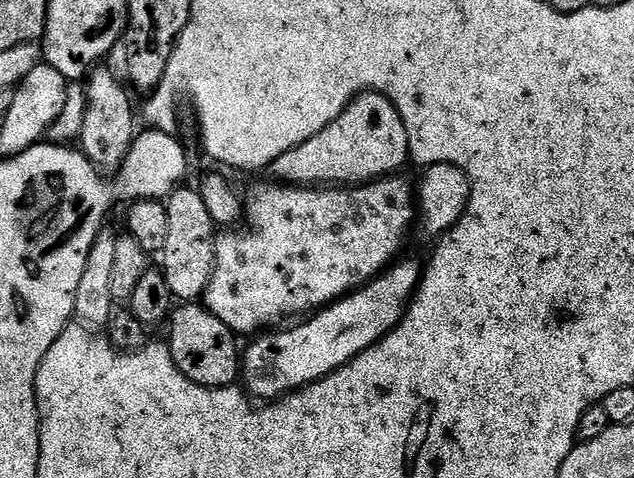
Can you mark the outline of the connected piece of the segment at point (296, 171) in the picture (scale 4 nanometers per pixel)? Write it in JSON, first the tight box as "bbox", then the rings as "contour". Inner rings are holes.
{"bbox":[270,91,409,187],"contour":[[[369,91],[357,93],[355,99],[348,104],[342,115],[334,119],[314,139],[306,139],[298,147],[286,151],[286,155],[278,155],[276,162],[270,166],[275,180],[289,185],[301,187],[351,187],[367,185],[370,181],[379,181],[381,177],[391,177],[399,174],[404,164],[409,164],[408,128],[404,126],[402,115],[397,111],[396,104],[382,93]]]}

